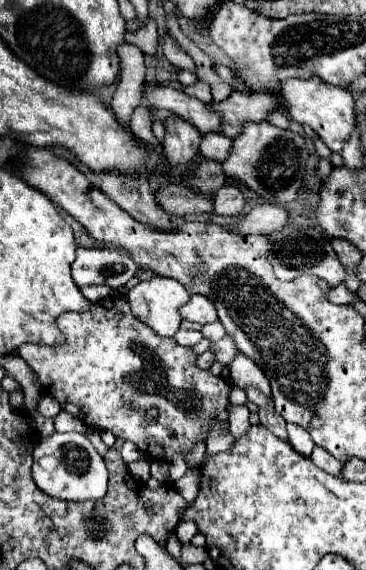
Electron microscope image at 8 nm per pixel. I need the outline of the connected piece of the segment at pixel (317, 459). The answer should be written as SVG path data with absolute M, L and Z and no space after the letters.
M314 447L310 459L312 459L312 463L314 463L316 467L324 469L326 473L330 473L330 475L334 475L334 477L340 477L340 473L342 473L342 461L334 459L326 449Z

